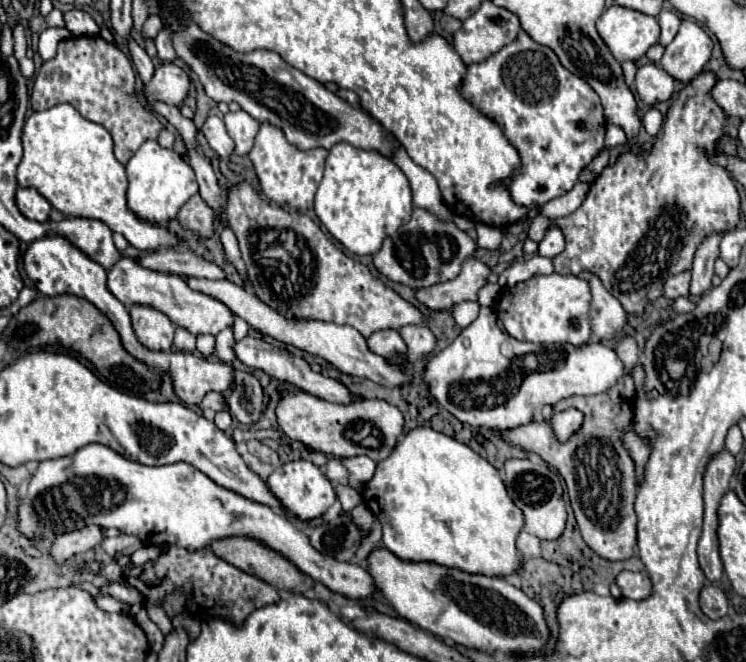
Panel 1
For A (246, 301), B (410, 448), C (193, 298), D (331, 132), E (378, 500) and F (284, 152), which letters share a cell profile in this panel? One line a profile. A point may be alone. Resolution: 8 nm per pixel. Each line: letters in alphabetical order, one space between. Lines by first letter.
A
B E
C
D
F

